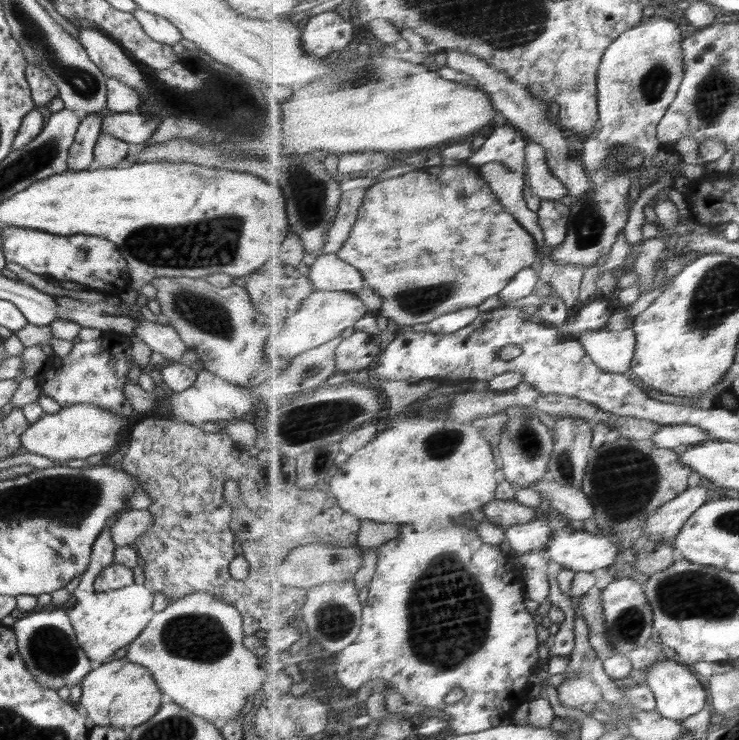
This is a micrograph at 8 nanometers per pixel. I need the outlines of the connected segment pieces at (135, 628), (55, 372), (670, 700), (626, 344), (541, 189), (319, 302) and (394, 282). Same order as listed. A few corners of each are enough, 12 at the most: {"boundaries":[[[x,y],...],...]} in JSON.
{"boundaries":[[[134,583],[76,598],[76,643],[102,664],[152,620],[153,595]],[[103,331],[48,351],[36,382],[61,407],[133,421],[129,337]],[[673,659],[642,680],[657,711],[682,722],[706,709],[710,690]],[[634,328],[586,332],[584,344],[602,370],[628,373]],[[543,144],[527,146],[530,185],[545,201],[570,196],[547,161]],[[314,291],[265,340],[292,359],[338,338],[369,314],[360,294]],[[480,167],[374,184],[337,255],[398,325],[499,294],[537,241]]]}

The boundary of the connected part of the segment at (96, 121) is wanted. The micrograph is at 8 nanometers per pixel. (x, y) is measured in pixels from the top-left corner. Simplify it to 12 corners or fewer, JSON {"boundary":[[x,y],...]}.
{"boundary":[[98,113],[79,124],[68,155],[70,172],[90,169],[102,133]]}

